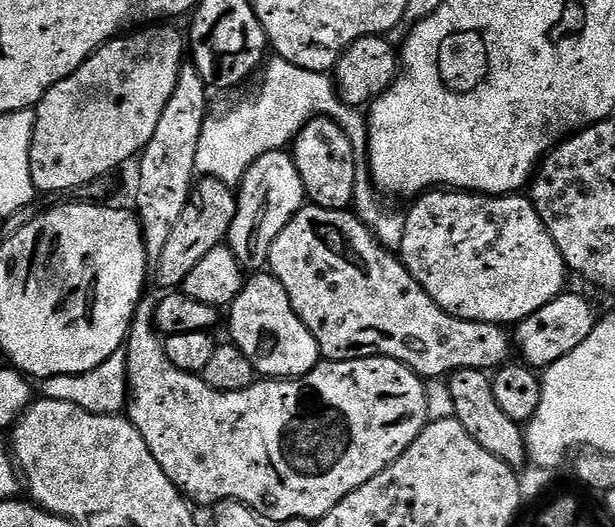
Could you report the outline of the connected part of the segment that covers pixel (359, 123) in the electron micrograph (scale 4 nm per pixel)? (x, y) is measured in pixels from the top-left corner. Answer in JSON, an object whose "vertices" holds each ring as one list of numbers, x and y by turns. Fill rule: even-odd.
{"vertices":[[277,55,269,58,265,66,266,75,262,79,262,86,255,91,251,97,235,103,231,109,223,113,211,112,206,118,204,127,200,131,200,143,196,147,196,167,202,177,211,177,217,181,223,181,231,187,241,186,246,172,262,155,268,155,277,149,285,150,293,142,302,128,314,120,315,117,328,117,337,123,348,135,355,151,362,151,368,145,368,121,362,117,357,108,353,105,345,105,338,91,335,82,327,74,314,71,304,71,302,67,296,67]]}

